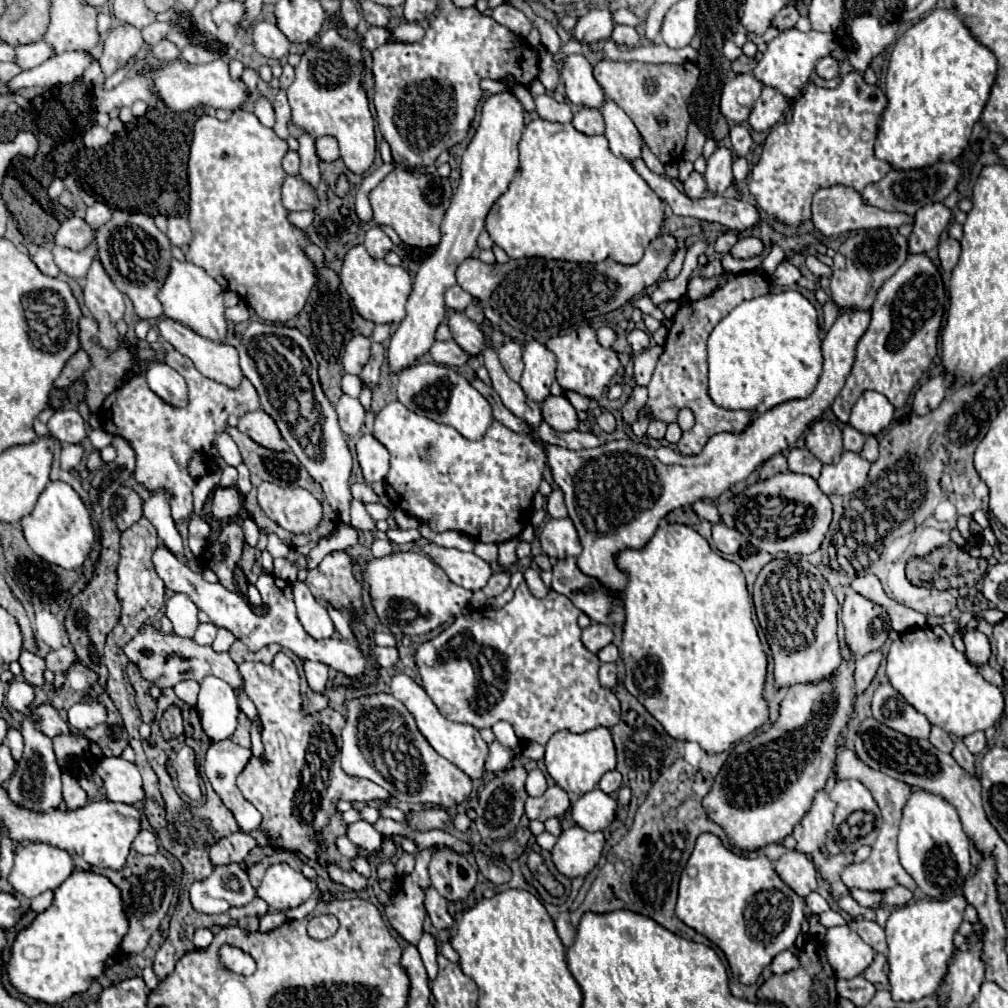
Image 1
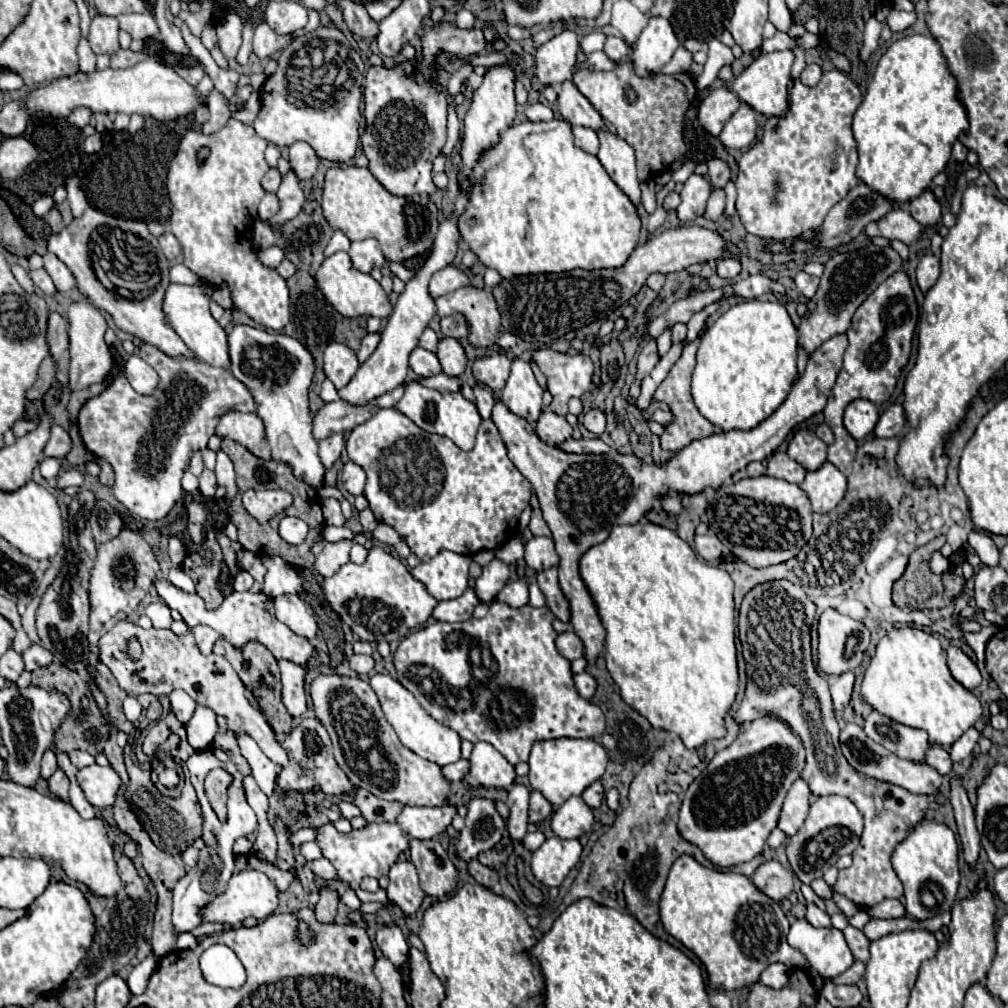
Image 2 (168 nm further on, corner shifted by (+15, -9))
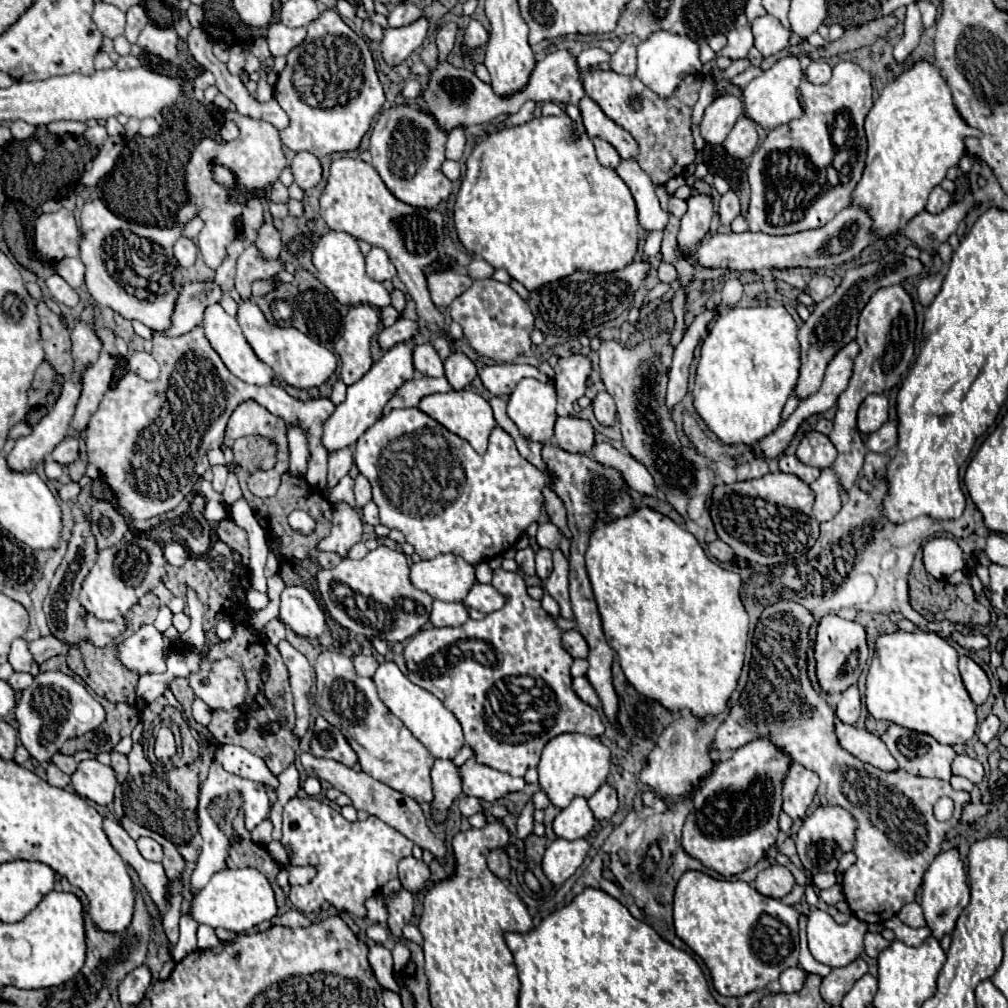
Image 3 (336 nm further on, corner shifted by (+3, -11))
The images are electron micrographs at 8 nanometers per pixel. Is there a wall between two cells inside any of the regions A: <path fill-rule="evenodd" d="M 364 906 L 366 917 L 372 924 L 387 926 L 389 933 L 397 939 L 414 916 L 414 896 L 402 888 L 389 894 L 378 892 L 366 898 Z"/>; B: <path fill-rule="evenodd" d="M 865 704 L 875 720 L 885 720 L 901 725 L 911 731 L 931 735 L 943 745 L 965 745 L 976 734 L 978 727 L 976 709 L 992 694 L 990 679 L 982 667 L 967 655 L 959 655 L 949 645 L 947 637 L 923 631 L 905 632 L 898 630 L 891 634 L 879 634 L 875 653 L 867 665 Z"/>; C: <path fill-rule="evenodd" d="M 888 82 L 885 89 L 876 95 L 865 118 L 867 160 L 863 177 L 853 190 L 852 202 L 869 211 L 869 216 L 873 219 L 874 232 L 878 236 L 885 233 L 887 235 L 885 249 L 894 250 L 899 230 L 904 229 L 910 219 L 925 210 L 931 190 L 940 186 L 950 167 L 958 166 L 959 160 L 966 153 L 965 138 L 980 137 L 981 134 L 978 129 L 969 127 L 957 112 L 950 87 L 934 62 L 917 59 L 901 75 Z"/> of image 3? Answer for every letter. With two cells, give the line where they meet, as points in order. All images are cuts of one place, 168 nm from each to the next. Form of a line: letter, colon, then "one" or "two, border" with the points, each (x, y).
A: two, border (383, 894), (382, 898), (387, 914), (386, 925)
B: two, border (959, 655), (957, 657), (957, 668), (961, 680), (968, 695), (977, 705)
C: one

